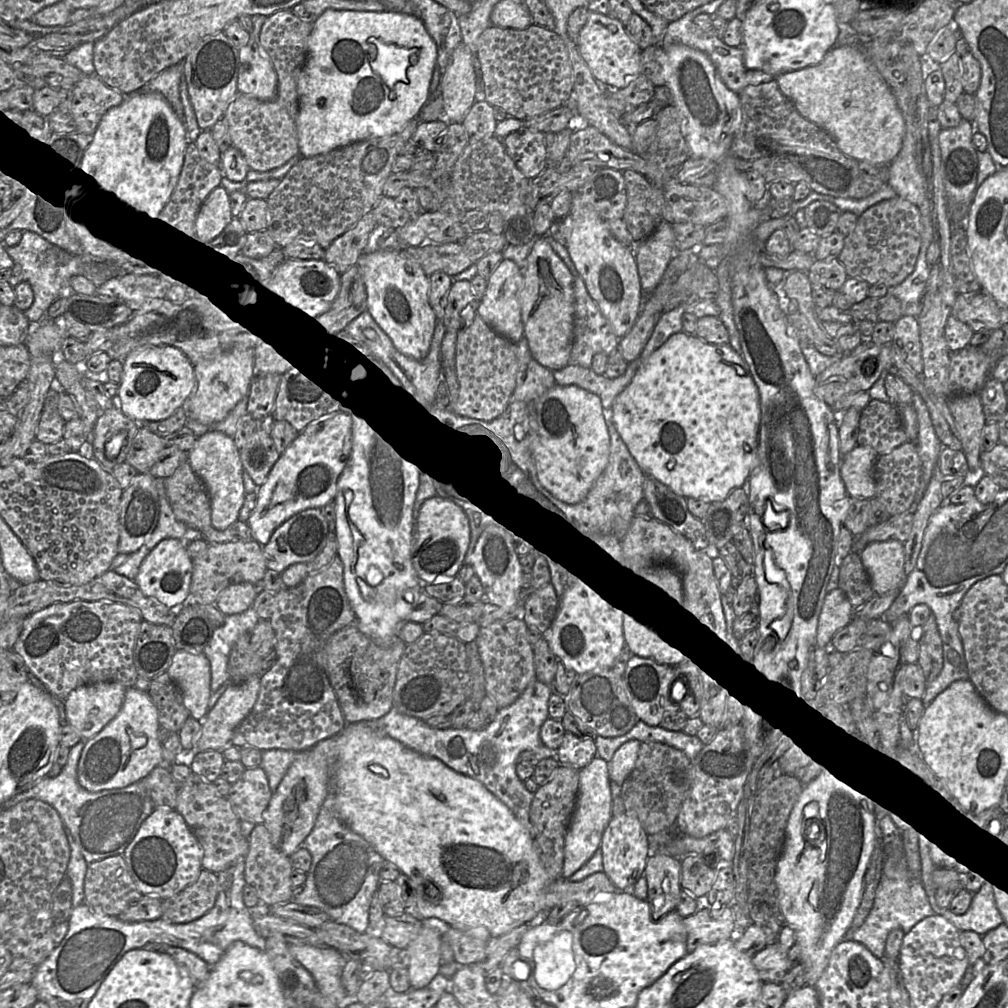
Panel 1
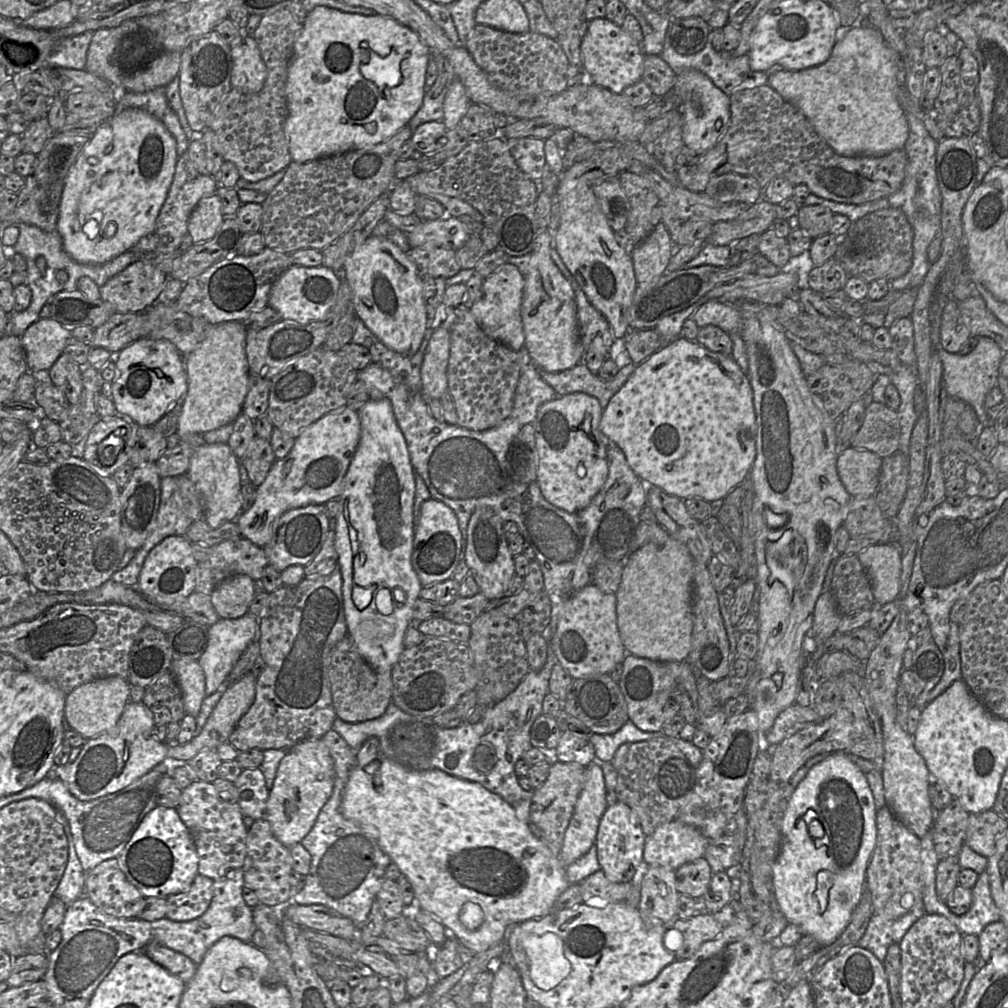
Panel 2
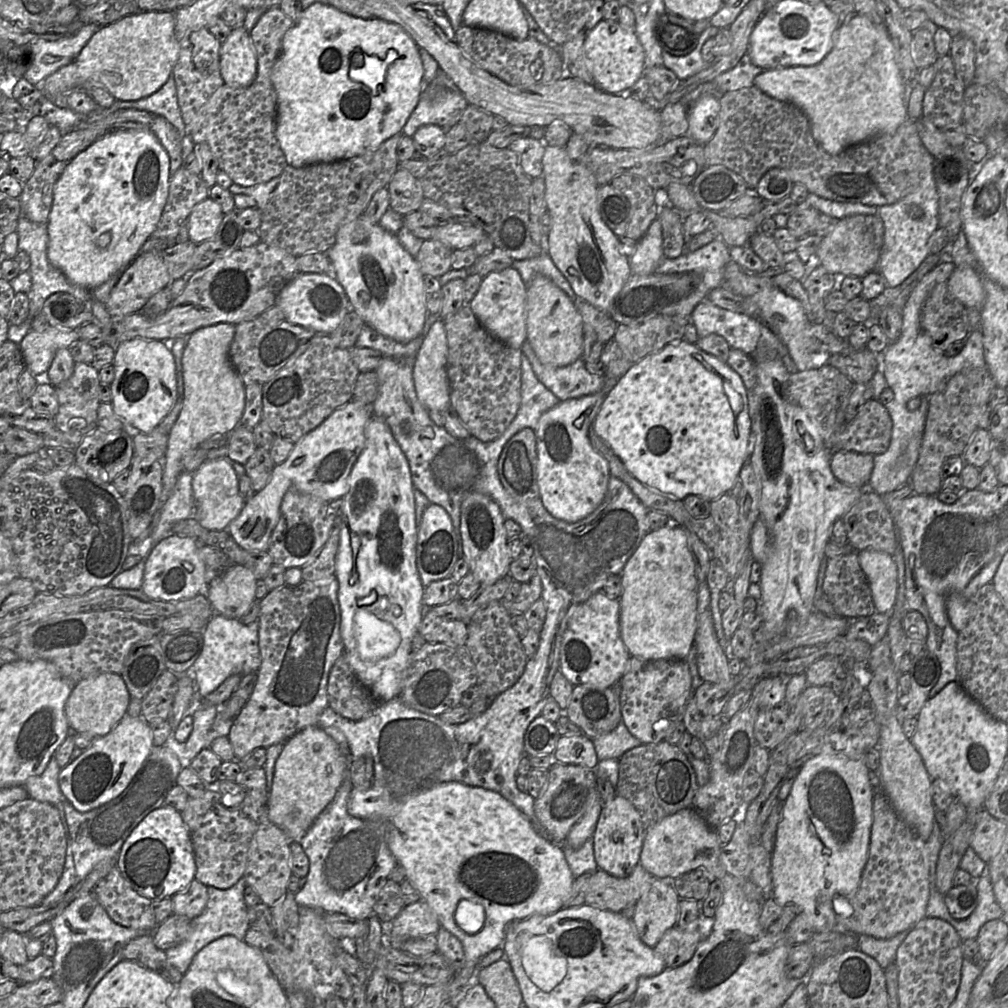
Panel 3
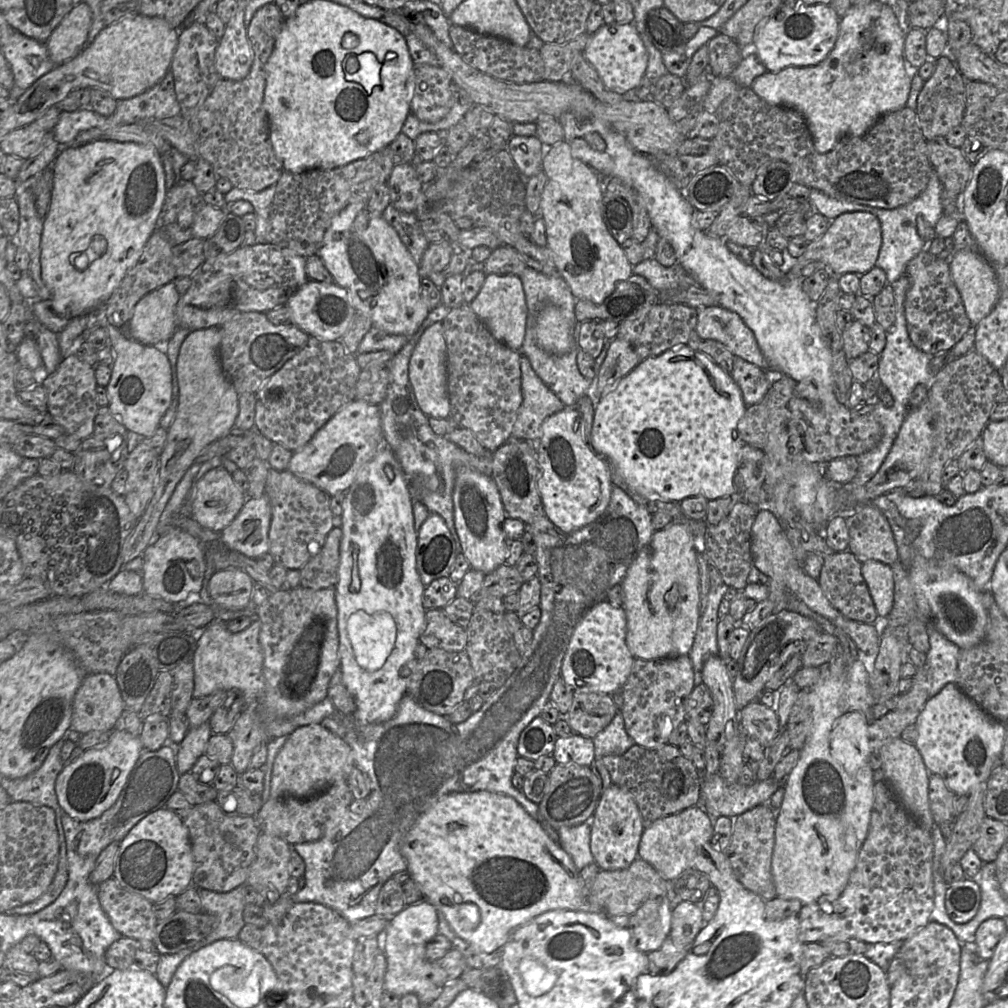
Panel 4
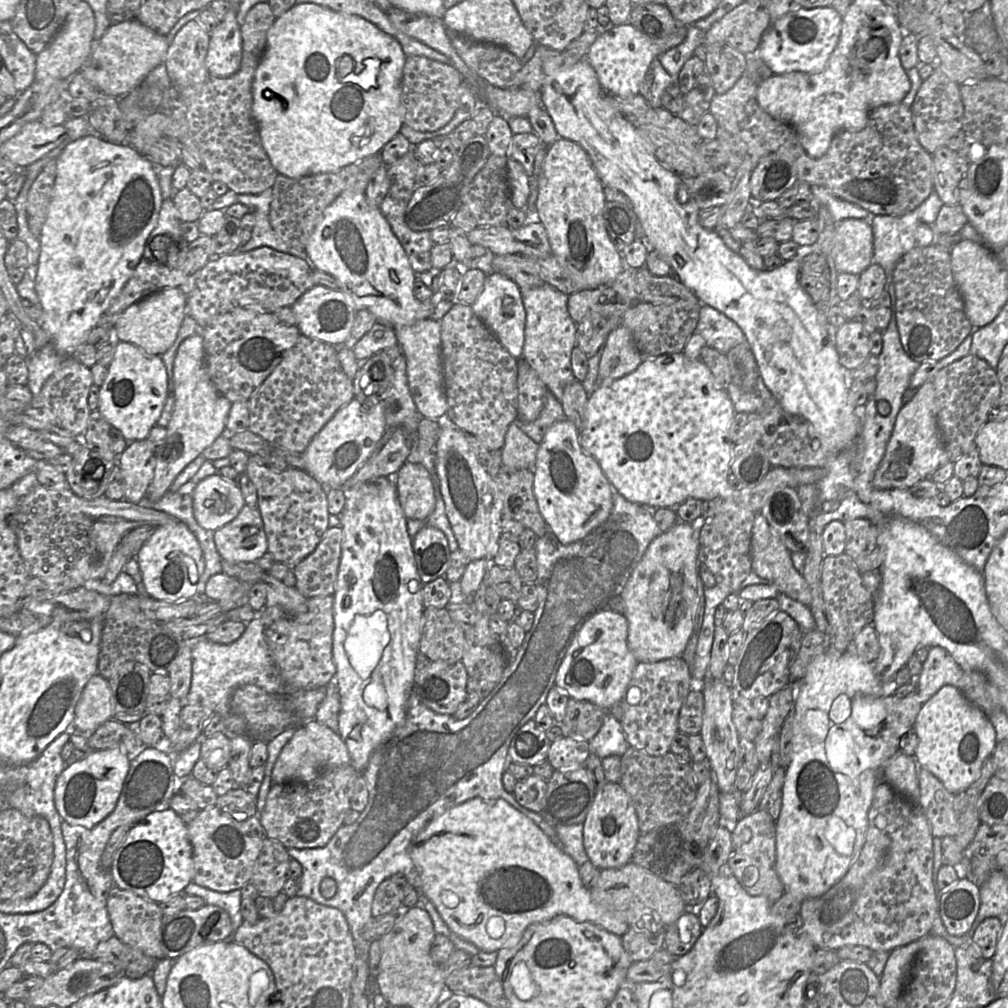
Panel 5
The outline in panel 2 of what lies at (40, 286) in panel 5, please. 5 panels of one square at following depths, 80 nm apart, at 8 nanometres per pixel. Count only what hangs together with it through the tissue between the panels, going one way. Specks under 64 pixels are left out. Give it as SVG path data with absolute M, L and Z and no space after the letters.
M125 108L106 120L83 147L65 178L56 230L65 252L81 264L104 264L151 233L170 189L177 160L174 138L147 111Z

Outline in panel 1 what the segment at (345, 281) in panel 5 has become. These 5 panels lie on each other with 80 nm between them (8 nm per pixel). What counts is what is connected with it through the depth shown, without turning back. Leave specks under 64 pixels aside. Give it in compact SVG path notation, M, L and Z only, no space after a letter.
M402 250L363 253L356 266L362 273L366 288L366 311L391 339L398 352L414 360L424 359L430 351L437 319L429 304L429 277L421 266L405 256Z

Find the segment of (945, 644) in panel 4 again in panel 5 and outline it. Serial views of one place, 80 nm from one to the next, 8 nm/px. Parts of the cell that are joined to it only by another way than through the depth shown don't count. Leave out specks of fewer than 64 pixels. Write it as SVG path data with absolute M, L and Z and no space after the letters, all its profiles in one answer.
M932 646L917 681L915 691L918 701L923 705L945 685L952 685L961 691L963 671L946 649Z

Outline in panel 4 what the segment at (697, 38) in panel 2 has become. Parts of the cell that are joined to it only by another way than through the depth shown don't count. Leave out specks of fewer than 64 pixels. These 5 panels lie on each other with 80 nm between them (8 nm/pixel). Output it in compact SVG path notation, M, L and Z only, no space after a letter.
M664 6L649 11L645 18L645 33L661 54L684 49L688 41L682 36L682 26Z

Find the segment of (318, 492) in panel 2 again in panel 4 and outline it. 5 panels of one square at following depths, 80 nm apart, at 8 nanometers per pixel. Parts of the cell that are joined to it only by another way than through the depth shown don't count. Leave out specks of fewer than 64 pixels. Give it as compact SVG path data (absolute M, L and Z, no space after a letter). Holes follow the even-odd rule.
M354 399L338 410L304 447L293 452L287 470L329 496L345 493L359 469L383 445L387 443L383 437L379 405ZM268 497L247 498L238 515L220 532L221 539L229 550L256 558L269 551L270 523Z

